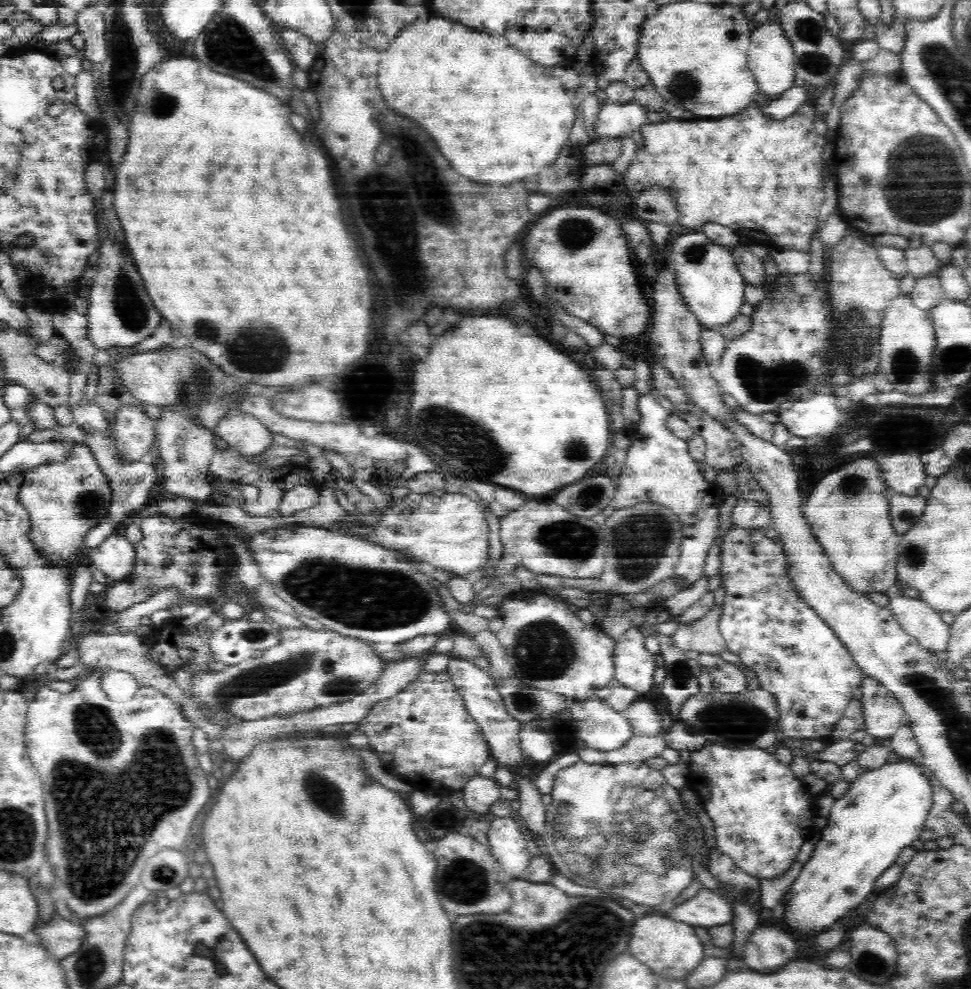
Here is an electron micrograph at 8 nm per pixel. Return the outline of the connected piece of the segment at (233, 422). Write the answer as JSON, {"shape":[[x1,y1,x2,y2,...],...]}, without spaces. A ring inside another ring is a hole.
{"shape":[[241,413,221,418,214,433,246,457,261,455,273,444,272,433,266,426,254,417,241,416]]}

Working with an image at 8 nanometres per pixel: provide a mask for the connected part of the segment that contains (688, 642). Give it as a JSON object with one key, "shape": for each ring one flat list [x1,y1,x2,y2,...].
{"shape":[[714,606,706,616,692,624,680,624,671,637,671,642,678,650,696,650,699,653,719,654,727,650,727,645,719,629,720,606]]}

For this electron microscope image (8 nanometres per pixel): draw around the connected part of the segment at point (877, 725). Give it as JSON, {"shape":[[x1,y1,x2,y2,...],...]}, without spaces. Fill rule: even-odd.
{"shape":[[863,677,862,689,866,733,876,740,890,739,896,729,906,719,904,709,898,699,880,681,872,677]]}

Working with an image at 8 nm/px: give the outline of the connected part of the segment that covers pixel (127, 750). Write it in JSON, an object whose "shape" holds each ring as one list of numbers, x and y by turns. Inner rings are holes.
{"shape":[[100,670,100,672,80,676,80,680,74,684,74,689,69,693,56,693,47,686,40,688,40,692,30,698,24,732,28,756,36,770,39,771,40,778,43,779,44,808,48,819,48,840,44,856,47,856,47,860,52,866,56,881,63,886,60,892,61,898,66,900,74,919,79,921,103,917,105,913,111,912,120,902,124,901,127,894,142,882,140,876,150,857,154,857,156,853,165,848,182,851,184,842,186,842,186,834,190,834,194,820,210,802,210,788,206,786,208,777,202,772,196,758,196,748,192,745,192,730,197,726,180,713,180,704,170,700,163,692,151,686,140,686,136,696,130,701,112,701,101,685,101,678,106,673,107,670]]}

